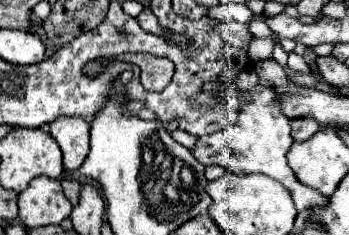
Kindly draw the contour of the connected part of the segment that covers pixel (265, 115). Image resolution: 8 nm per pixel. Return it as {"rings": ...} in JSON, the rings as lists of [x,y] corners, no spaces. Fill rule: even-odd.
{"rings":[[[258,85],[250,91],[246,91],[246,95],[250,97],[250,103],[240,107],[240,115],[232,125],[228,125],[222,131],[216,131],[212,135],[198,137],[194,157],[204,165],[222,165],[236,175],[262,173],[262,175],[274,177],[276,181],[286,185],[286,189],[292,191],[292,199],[296,203],[296,209],[324,209],[330,203],[330,197],[320,193],[314,187],[304,185],[292,173],[292,169],[288,165],[286,155],[288,155],[294,139],[290,135],[290,119],[284,117],[284,113],[280,111],[274,91]]]}

